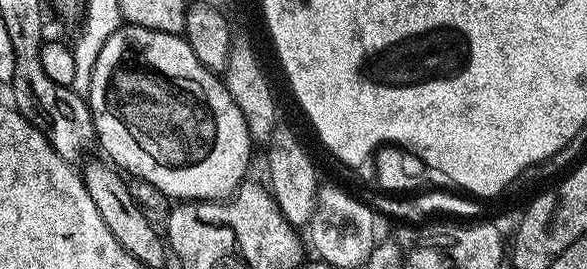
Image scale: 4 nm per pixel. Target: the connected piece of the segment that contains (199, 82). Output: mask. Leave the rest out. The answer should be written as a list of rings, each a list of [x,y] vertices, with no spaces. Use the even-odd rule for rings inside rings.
[[[123,25],[112,33],[92,69],[88,100],[97,142],[127,176],[156,185],[174,201],[225,200],[247,178],[252,140],[244,113],[215,72],[200,65],[182,35]]]

